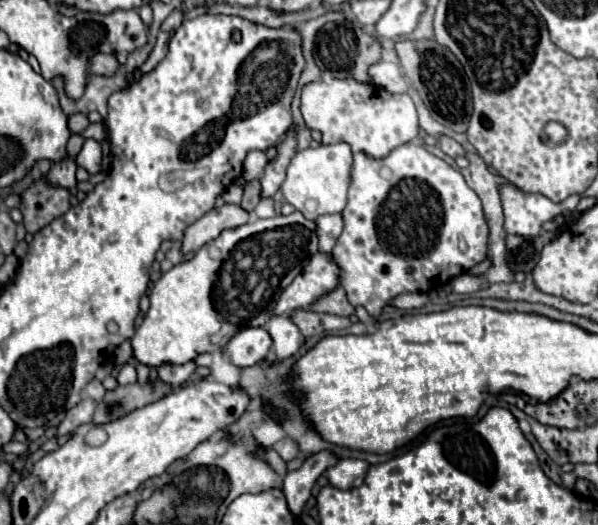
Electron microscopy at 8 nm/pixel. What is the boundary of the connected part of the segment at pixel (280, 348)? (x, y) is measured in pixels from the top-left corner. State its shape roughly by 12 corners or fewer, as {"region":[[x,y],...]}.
{"region":[[271,314],[275,360],[299,350],[303,336],[289,316]]}

